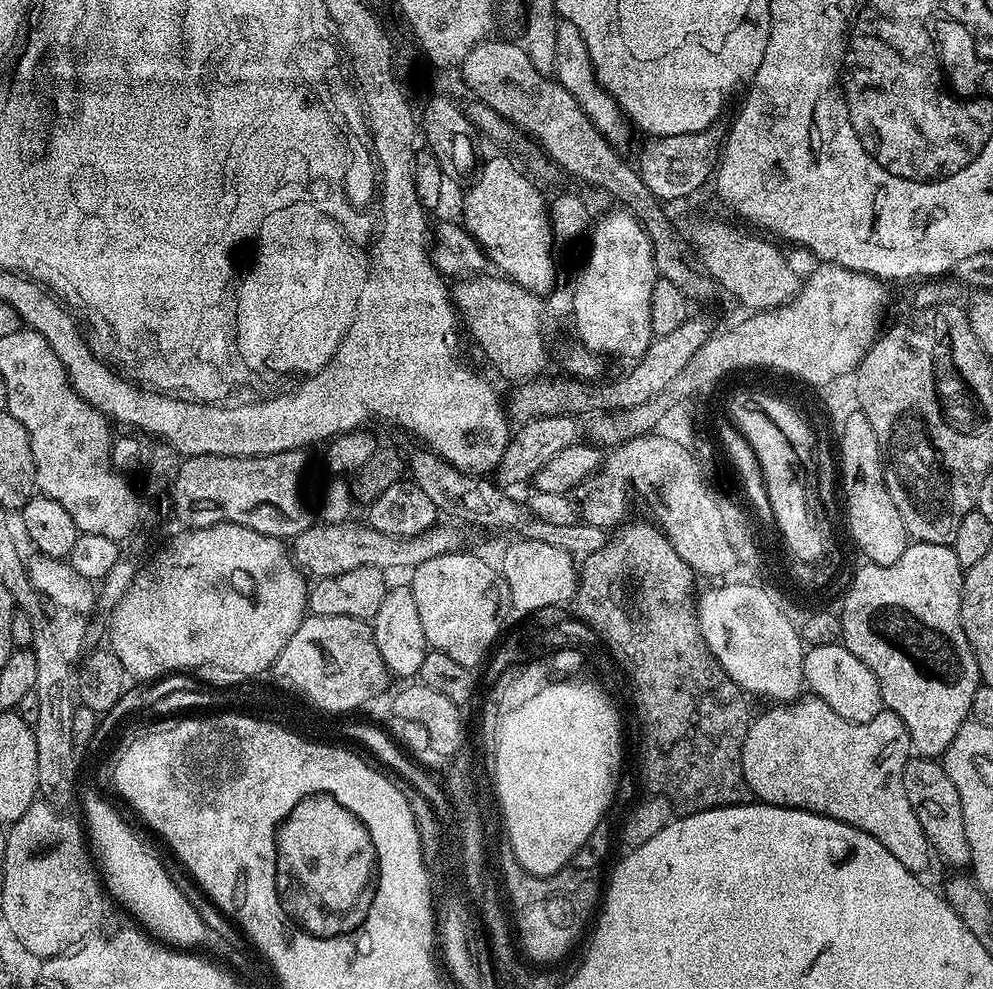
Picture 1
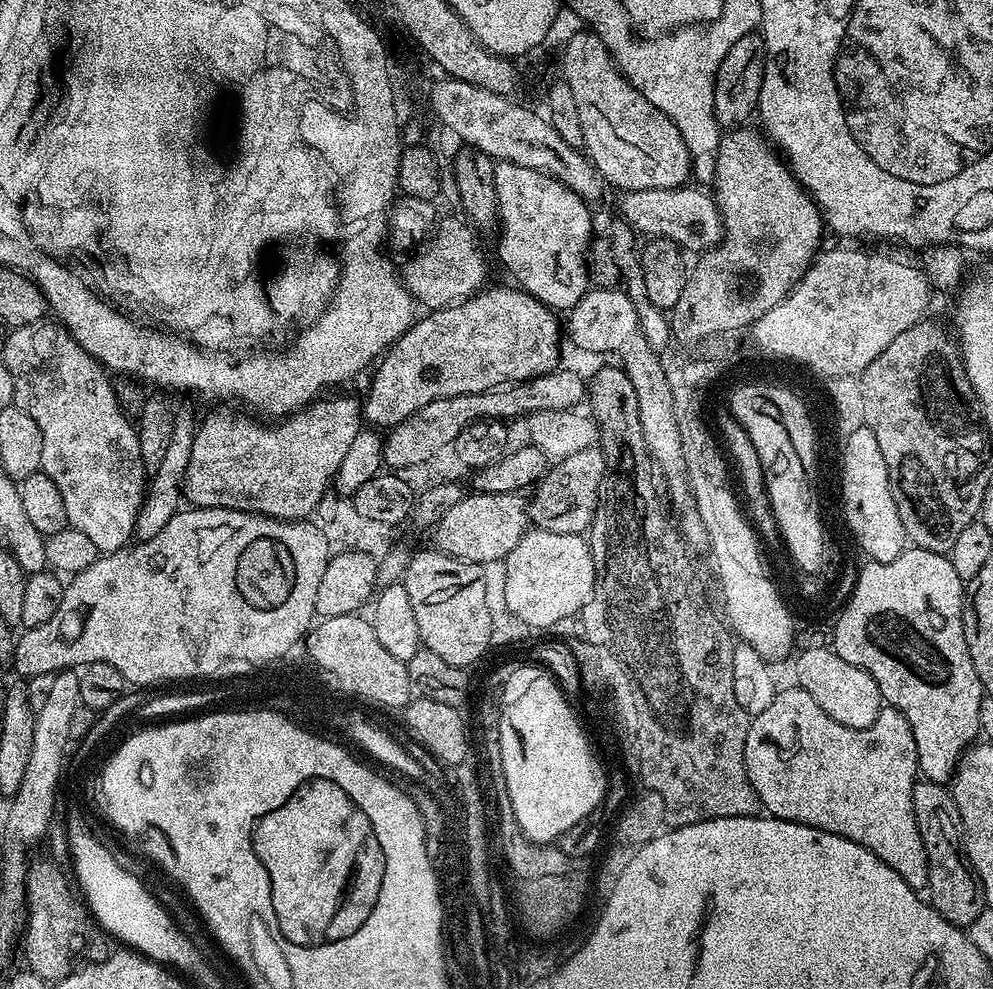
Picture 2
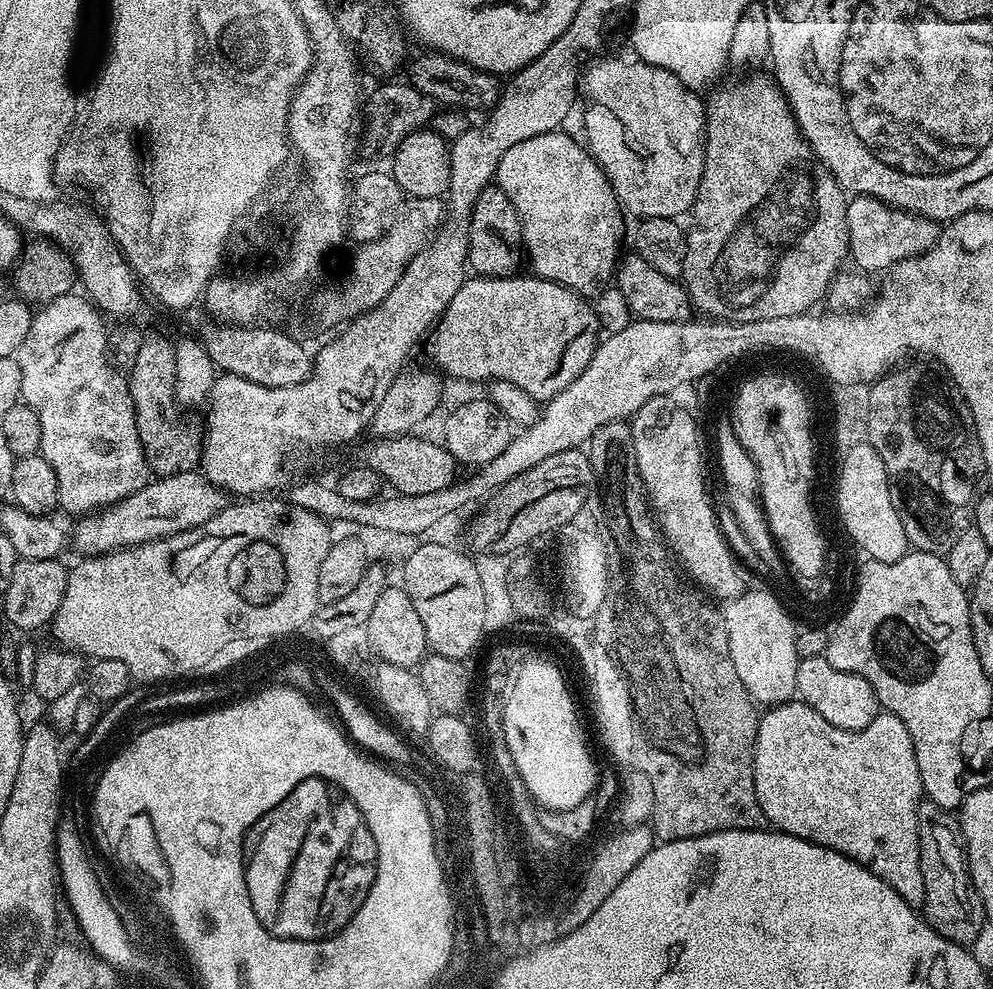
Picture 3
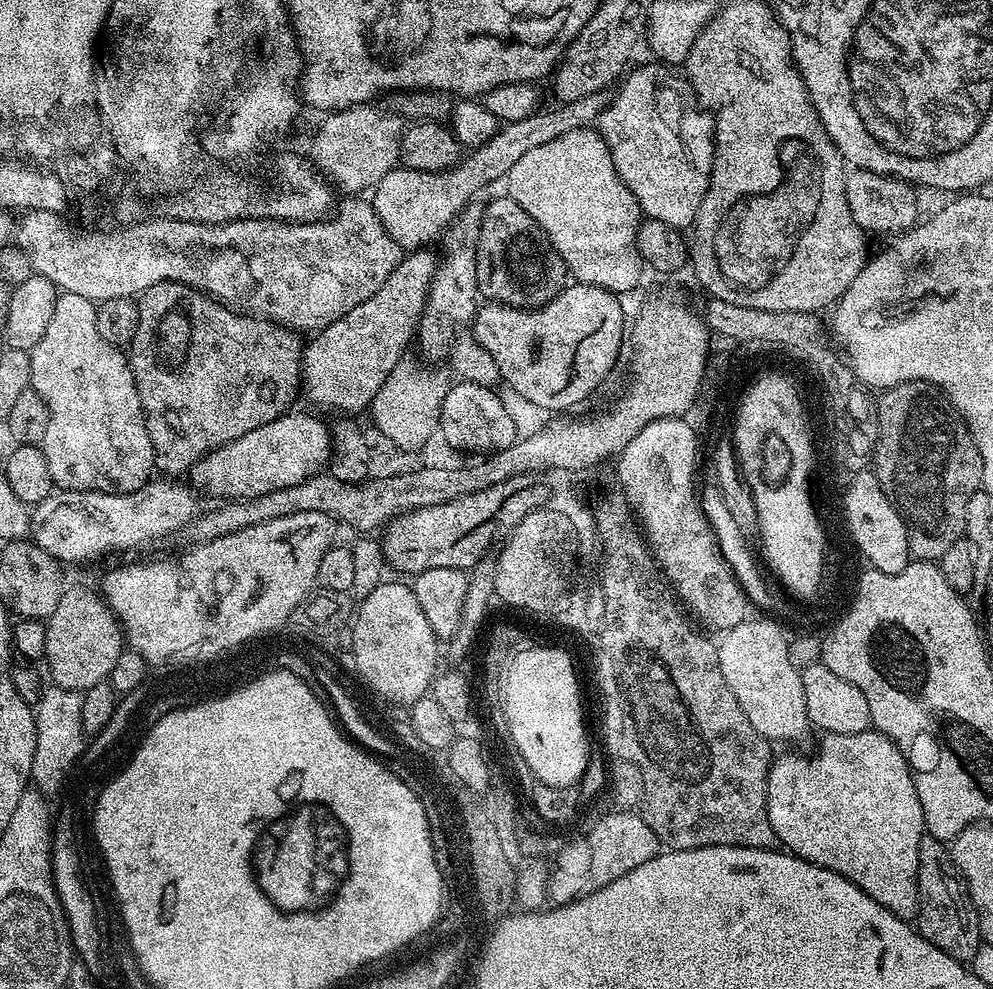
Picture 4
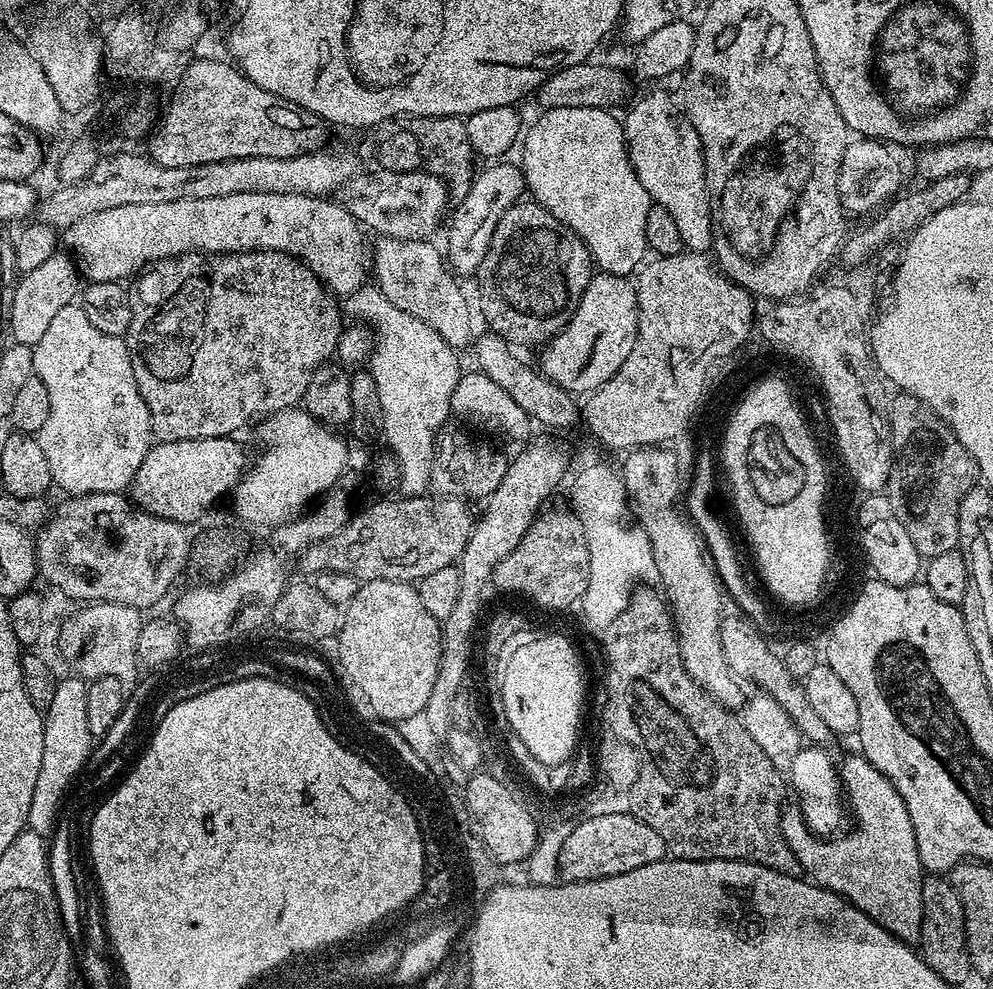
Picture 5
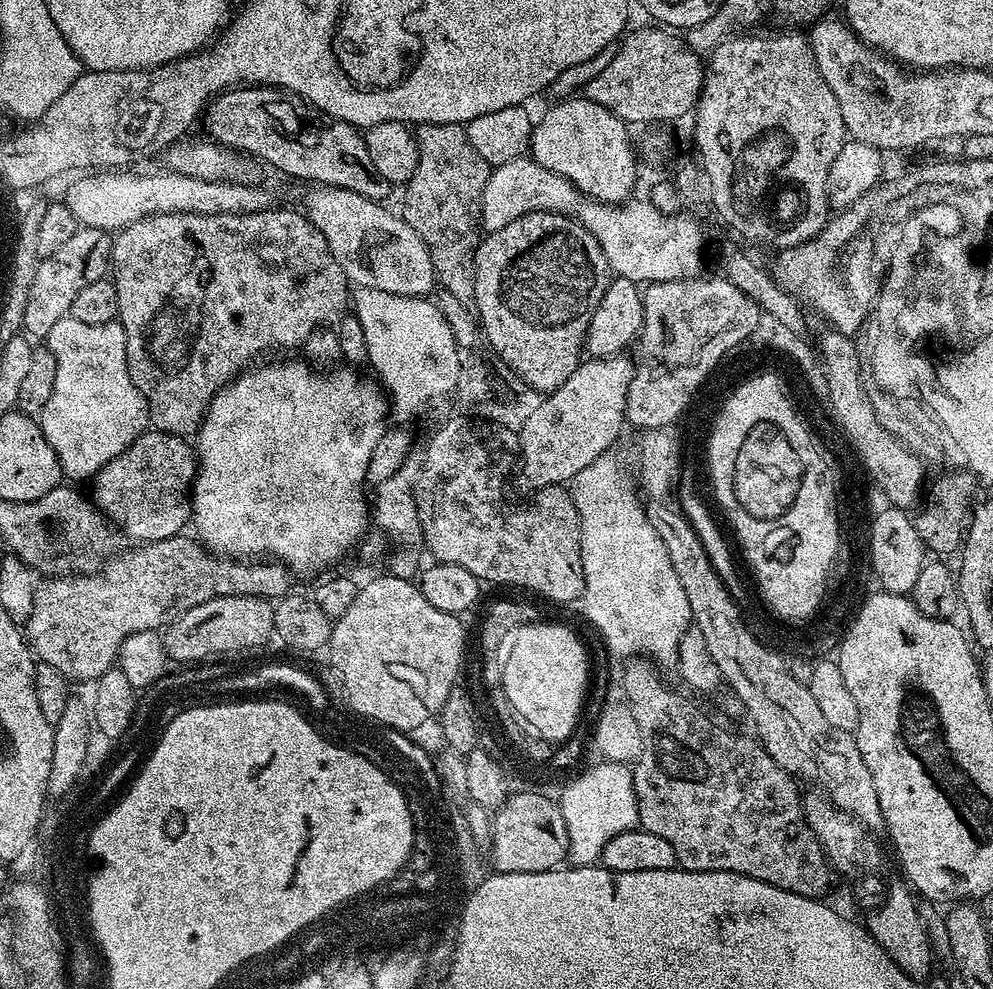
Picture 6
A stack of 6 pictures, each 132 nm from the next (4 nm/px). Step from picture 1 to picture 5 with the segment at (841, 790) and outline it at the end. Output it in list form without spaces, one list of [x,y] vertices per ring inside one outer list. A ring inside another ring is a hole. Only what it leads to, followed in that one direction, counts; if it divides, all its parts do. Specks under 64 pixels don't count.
[[[863,754],[855,755],[846,757],[838,769],[847,803],[852,803],[851,815],[856,815],[856,829],[835,838],[816,836],[807,828],[799,807],[792,806],[780,814],[782,838],[794,850],[800,872],[813,884],[843,896],[878,926],[894,934],[894,938],[916,946],[922,934],[922,886],[926,873],[918,858],[914,826],[902,794],[898,794],[886,774],[879,772]]]

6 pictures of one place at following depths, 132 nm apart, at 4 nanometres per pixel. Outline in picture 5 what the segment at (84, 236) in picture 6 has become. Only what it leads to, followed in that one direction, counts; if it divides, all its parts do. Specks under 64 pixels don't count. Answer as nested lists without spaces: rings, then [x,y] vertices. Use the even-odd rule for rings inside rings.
[[[57,254],[46,258],[42,266],[23,273],[16,280],[11,289],[12,305],[8,308],[8,328],[12,331],[11,339],[18,344],[31,344],[35,346],[42,338],[42,333],[50,327],[50,321],[62,310],[62,306],[73,303],[77,299],[82,288],[82,277],[78,271],[78,265],[71,255]]]

